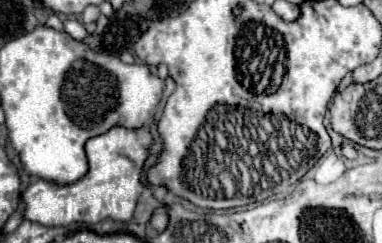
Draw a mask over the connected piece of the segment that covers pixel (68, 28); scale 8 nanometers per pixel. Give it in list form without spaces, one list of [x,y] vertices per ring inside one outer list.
[[[72,18],[72,20],[64,20],[64,32],[66,32],[70,38],[78,40],[78,42],[82,42],[82,40],[88,36],[84,24],[78,22],[76,18]]]

